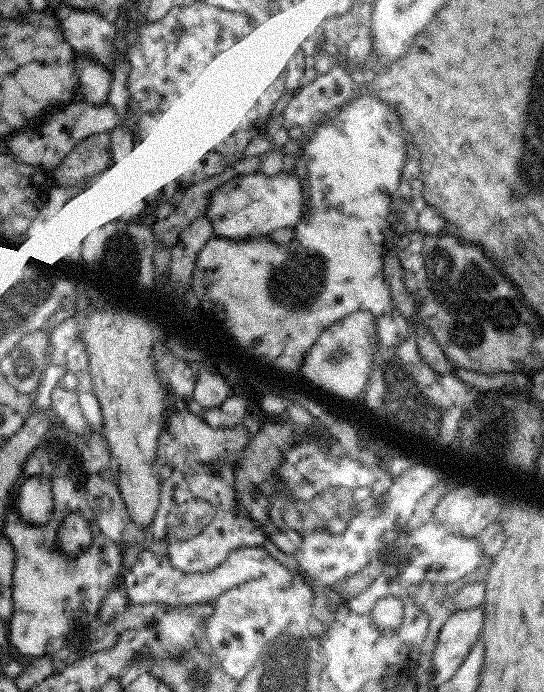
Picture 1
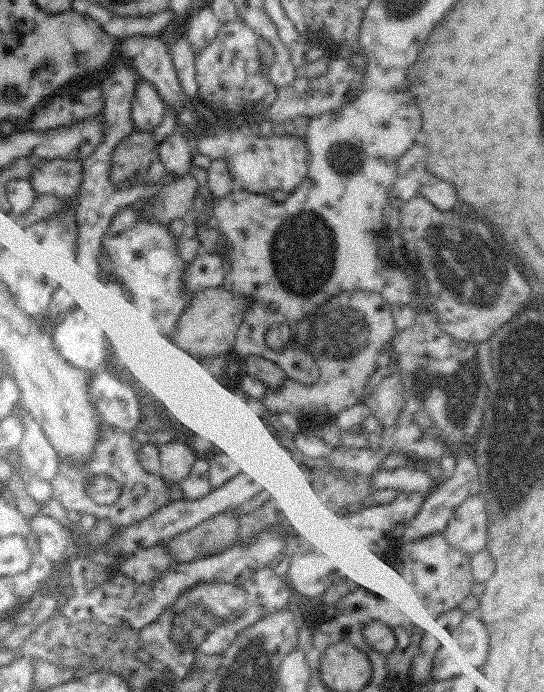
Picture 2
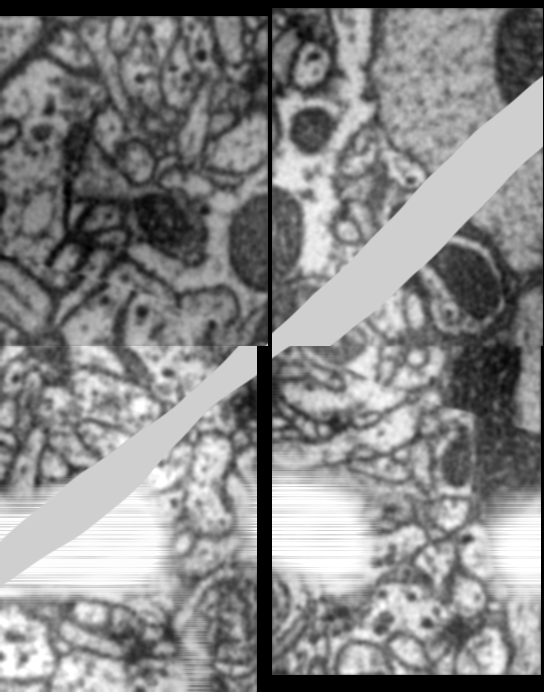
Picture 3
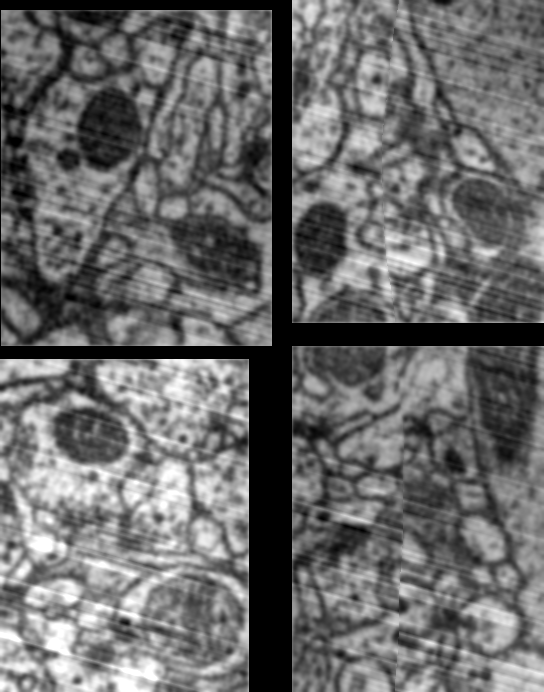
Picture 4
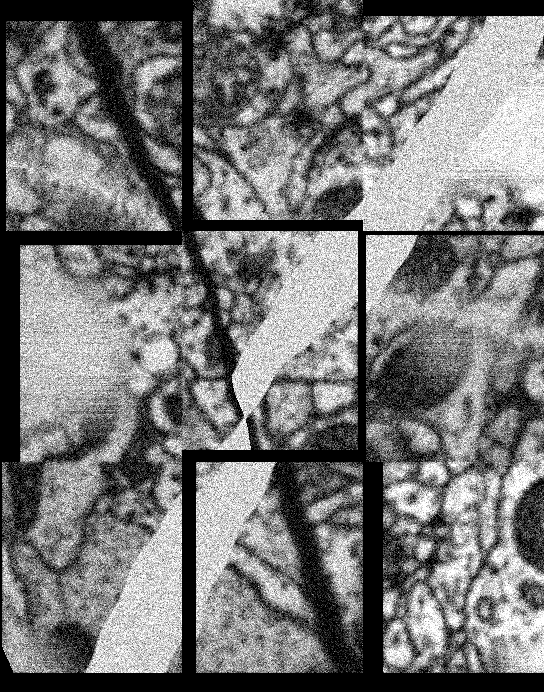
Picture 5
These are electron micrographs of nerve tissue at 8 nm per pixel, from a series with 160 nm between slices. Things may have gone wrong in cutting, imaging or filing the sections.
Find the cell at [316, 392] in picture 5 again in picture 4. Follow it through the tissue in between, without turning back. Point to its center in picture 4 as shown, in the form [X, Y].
[318, 218]

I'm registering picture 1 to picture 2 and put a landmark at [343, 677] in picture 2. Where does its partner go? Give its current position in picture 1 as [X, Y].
[359, 676]

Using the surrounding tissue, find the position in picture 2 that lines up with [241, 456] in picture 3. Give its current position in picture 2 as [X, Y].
[205, 472]

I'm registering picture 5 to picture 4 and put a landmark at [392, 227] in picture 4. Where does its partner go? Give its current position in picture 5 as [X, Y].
[210, 426]

